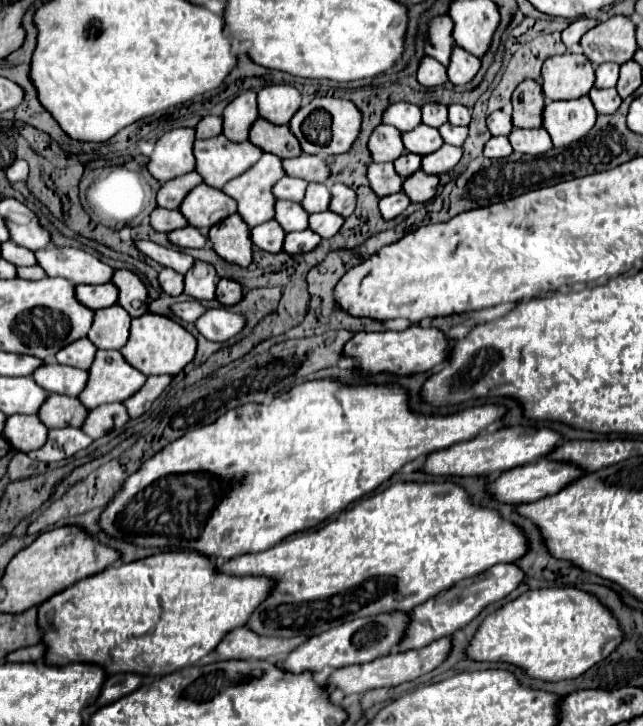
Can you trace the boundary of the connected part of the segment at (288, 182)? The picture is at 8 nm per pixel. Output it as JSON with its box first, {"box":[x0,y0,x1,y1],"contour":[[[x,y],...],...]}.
{"box":[274,177,308,201],"contour":[[[282,177],[282,181],[278,181],[278,185],[274,185],[274,197],[276,199],[288,199],[288,201],[302,201],[306,185],[308,183],[302,179]]]}

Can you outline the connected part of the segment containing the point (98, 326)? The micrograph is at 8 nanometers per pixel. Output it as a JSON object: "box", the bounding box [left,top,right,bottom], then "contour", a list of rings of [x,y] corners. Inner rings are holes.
{"box":[88,305,130,349],"contour":[[[120,305],[94,311],[94,321],[88,333],[88,339],[98,349],[122,349],[128,341],[130,315]]]}

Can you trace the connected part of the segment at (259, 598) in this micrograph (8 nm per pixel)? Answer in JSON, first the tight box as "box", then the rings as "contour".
{"box":[38,551,272,677],"contour":[[[194,551],[156,553],[126,565],[112,565],[38,605],[38,627],[46,645],[44,661],[52,665],[66,665],[68,661],[100,663],[106,675],[138,673],[158,677],[174,673],[212,653],[228,631],[246,625],[250,613],[264,601],[270,589],[272,581],[266,577],[220,575],[204,555]]]}

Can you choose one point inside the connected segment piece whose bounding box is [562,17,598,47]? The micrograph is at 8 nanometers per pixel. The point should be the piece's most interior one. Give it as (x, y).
(573, 33)

